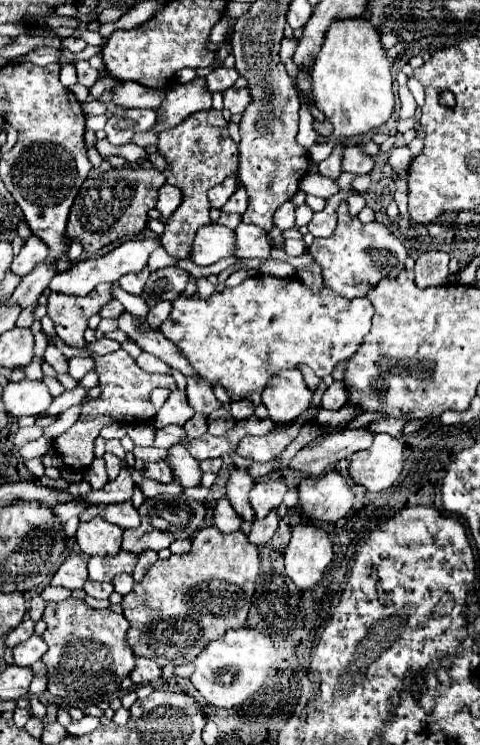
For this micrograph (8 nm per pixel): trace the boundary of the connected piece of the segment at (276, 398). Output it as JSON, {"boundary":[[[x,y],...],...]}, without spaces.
{"boundary":[[[282,369],[278,375],[270,377],[270,383],[262,391],[262,401],[272,421],[290,423],[310,407],[312,391],[300,369]]]}

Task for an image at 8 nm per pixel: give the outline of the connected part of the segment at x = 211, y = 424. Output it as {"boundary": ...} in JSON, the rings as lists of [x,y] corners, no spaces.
{"boundary":[[[208,417],[208,433],[212,435],[224,435],[228,430],[234,427],[235,422],[222,417]]]}

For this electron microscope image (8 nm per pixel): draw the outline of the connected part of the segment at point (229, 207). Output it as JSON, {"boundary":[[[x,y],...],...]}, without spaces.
{"boundary":[[[238,185],[238,191],[228,199],[228,203],[222,207],[222,211],[226,213],[244,213],[248,207],[248,195],[246,189],[242,185]]]}

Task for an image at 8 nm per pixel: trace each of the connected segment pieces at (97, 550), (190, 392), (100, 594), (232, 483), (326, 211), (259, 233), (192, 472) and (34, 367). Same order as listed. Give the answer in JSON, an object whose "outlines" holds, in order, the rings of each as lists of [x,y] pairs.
{"outlines":[[[[94,517],[88,523],[80,523],[76,543],[86,555],[116,555],[120,551],[122,529],[102,517]]],[[[188,377],[188,387],[186,387],[186,395],[188,395],[188,403],[196,413],[204,413],[210,415],[212,411],[220,409],[222,403],[216,399],[212,385],[206,383],[204,379],[194,379]]],[[[90,580],[86,581],[83,589],[87,595],[96,597],[96,599],[108,599],[114,593],[112,583],[97,583]]],[[[234,469],[230,473],[228,483],[226,483],[228,499],[230,499],[232,507],[234,507],[234,511],[238,511],[238,515],[242,515],[242,519],[248,521],[248,523],[256,521],[254,509],[250,507],[250,501],[248,501],[248,493],[254,487],[254,483],[256,481],[244,469]]],[[[352,189],[348,193],[338,192],[332,197],[326,199],[326,207],[318,213],[314,213],[312,221],[308,223],[308,231],[314,235],[314,237],[330,237],[336,229],[336,207],[342,199],[347,199],[350,195],[357,194]]],[[[240,223],[234,229],[234,235],[236,235],[236,257],[260,259],[260,261],[270,259],[270,245],[266,239],[266,231],[254,225]]],[[[172,447],[170,449],[170,467],[174,471],[174,477],[176,481],[186,489],[186,487],[196,487],[200,485],[200,477],[202,477],[202,471],[196,463],[196,459],[182,447]]],[[[34,357],[34,361],[24,367],[26,377],[28,379],[42,379],[42,363],[44,363],[44,357]]]]}

